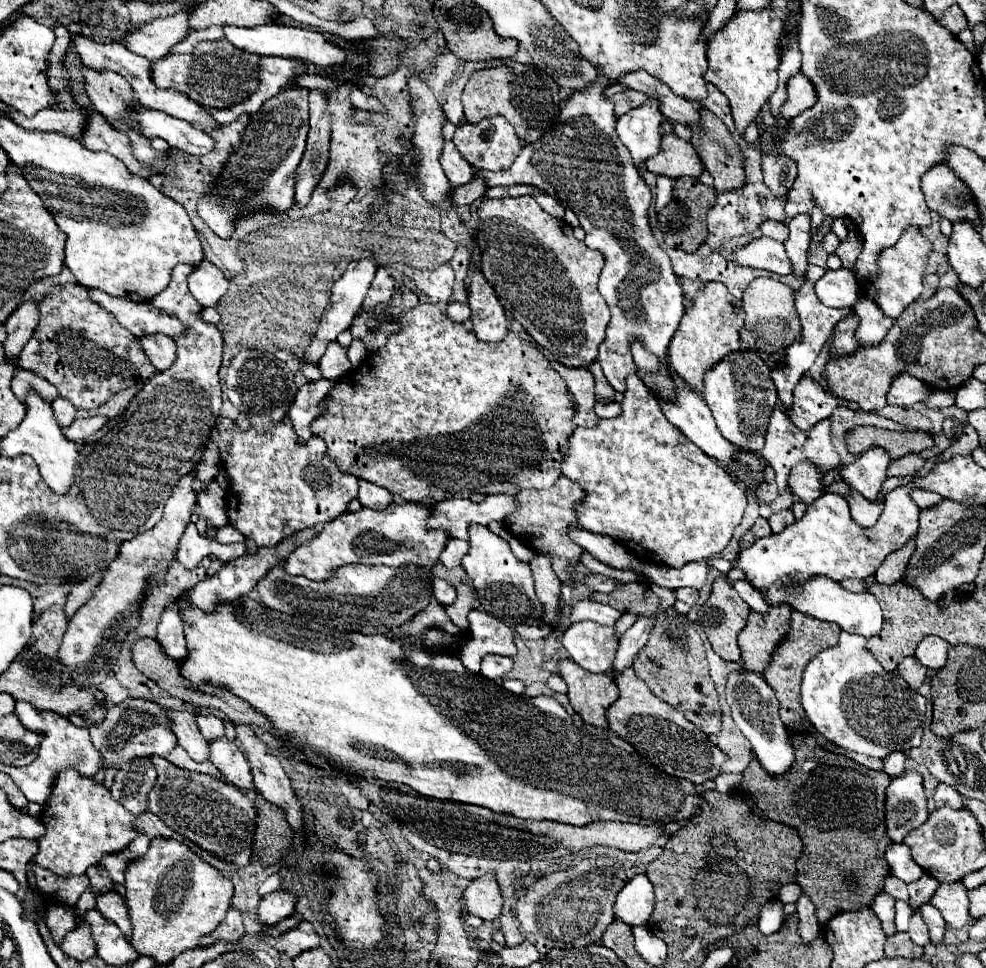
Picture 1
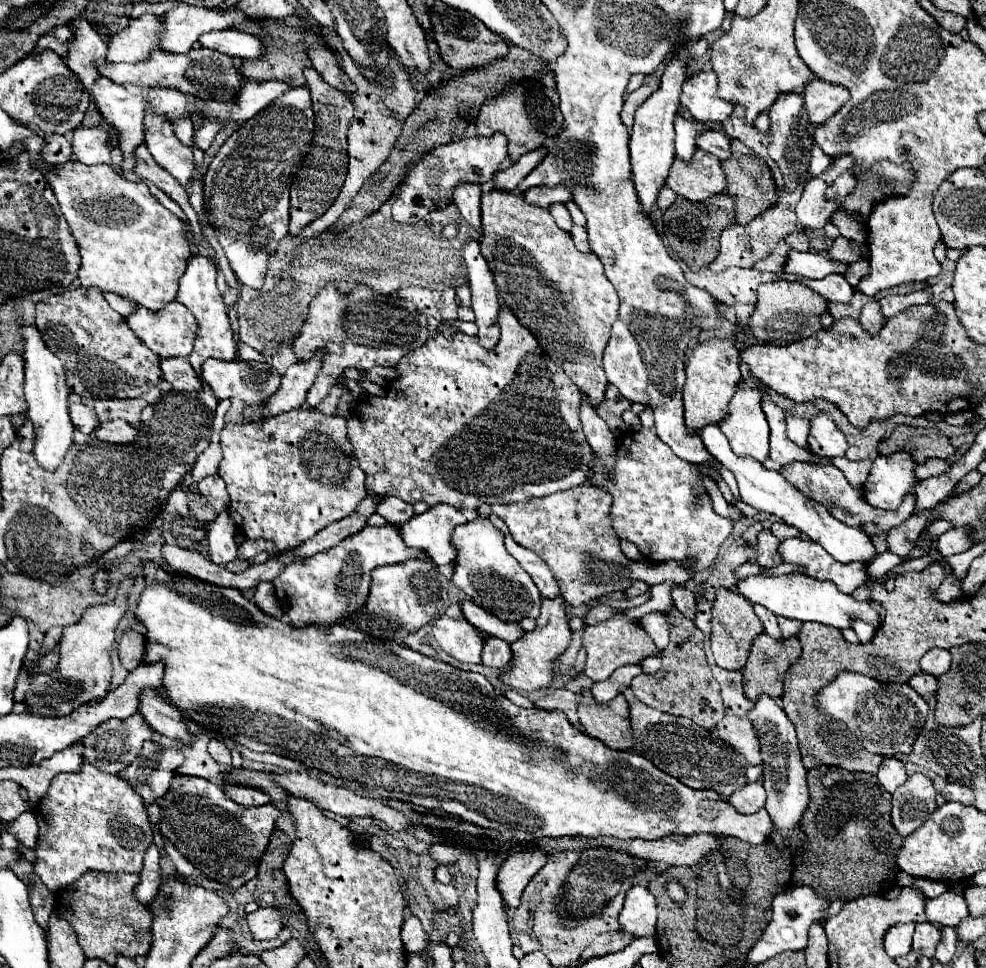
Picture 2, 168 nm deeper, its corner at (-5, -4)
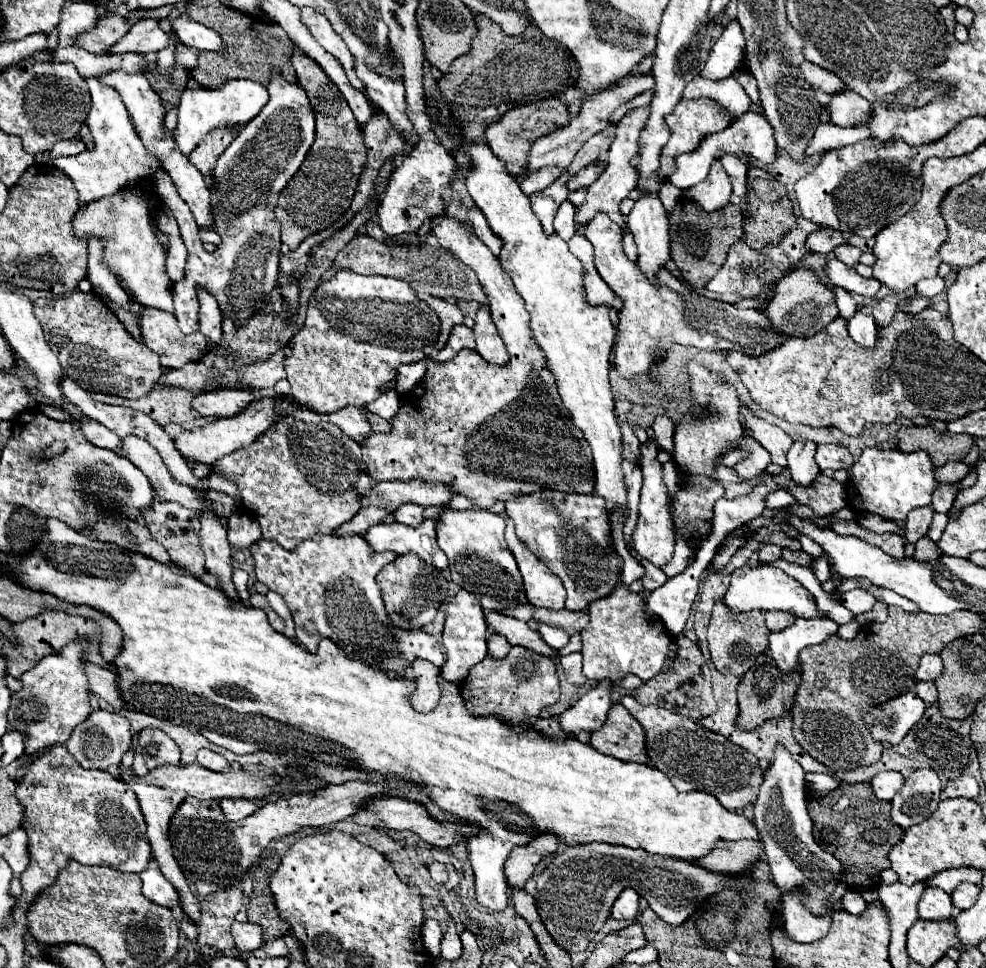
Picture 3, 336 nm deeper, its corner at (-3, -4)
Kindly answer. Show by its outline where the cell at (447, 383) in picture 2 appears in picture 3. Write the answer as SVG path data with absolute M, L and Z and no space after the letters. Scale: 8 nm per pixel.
M438 216L438 218L432 218L432 232L438 236L438 242L442 244L442 248L446 248L448 252L452 252L454 256L458 254L458 258L472 266L472 270L476 272L480 284L484 284L484 292L488 296L488 302L490 302L490 314L492 314L492 320L498 328L498 334L502 336L506 348L508 348L508 354L510 354L510 360L508 364L504 366L496 366L496 364L490 364L486 360L482 360L482 356L478 356L476 350L462 350L458 352L458 356L454 356L454 360L446 360L446 364L438 364L436 360L432 358L426 358L426 374L424 378L408 392L402 396L400 400L400 408L398 412L394 414L394 418L390 418L390 424L392 424L392 430L382 434L382 432L372 432L360 446L362 446L362 460L364 464L368 466L368 474L372 476L374 482L388 482L388 480L426 480L428 484L450 484L450 488L454 488L456 494L460 496L466 496L472 500L472 506L478 508L478 510L488 510L494 502L508 502L512 498L518 498L518 496L526 496L526 494L532 494L532 492L540 492L540 490L560 490L560 492L580 492L580 494L592 494L594 492L594 464L592 464L592 456L590 456L590 444L586 444L586 440L582 440L582 432L578 432L578 428L574 428L574 424L570 424L570 416L566 416L566 406L562 404L562 398L558 394L558 388L556 388L556 380L554 376L550 374L548 370L548 364L542 356L542 350L534 344L534 340L530 338L530 328L528 328L528 312L522 304L522 296L518 296L514 292L514 284L510 280L510 276L502 270L502 266L498 264L498 258L476 238L476 234L466 228L464 224L460 224L458 220L454 218L446 218L446 216Z

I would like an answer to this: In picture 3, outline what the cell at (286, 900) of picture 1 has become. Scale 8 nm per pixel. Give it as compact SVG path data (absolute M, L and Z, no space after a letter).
M234 922L232 936L234 936L236 948L240 952L252 952L264 944L262 928L258 928L258 924L250 924L250 922Z

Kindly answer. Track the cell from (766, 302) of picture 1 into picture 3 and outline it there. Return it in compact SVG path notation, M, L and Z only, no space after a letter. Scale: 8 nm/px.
M794 270L786 274L778 284L774 284L774 296L768 300L764 314L770 320L772 328L786 336L814 336L838 316L838 308L830 288L822 284L814 272Z

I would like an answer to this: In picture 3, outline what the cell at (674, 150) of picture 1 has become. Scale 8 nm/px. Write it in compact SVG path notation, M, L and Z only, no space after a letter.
M720 162L712 164L706 180L702 180L700 184L696 184L692 188L682 190L682 194L686 198L694 200L706 212L724 208L730 202L730 192L732 192L732 184Z

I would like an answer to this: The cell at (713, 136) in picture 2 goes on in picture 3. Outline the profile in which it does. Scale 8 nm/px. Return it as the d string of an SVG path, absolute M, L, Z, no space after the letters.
M722 154L718 160L726 168L730 180L732 180L732 188L740 196L740 208L746 214L746 198L744 198L744 194L746 194L746 162L738 156L726 156L726 154Z

